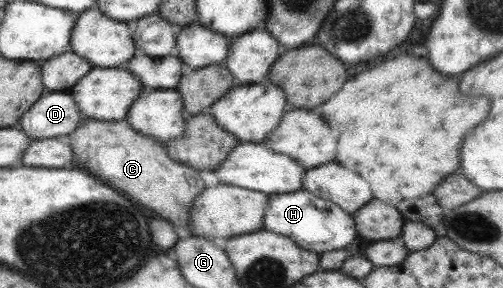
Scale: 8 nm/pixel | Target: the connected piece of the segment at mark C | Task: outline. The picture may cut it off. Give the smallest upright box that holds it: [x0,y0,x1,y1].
[67,117,203,235]

